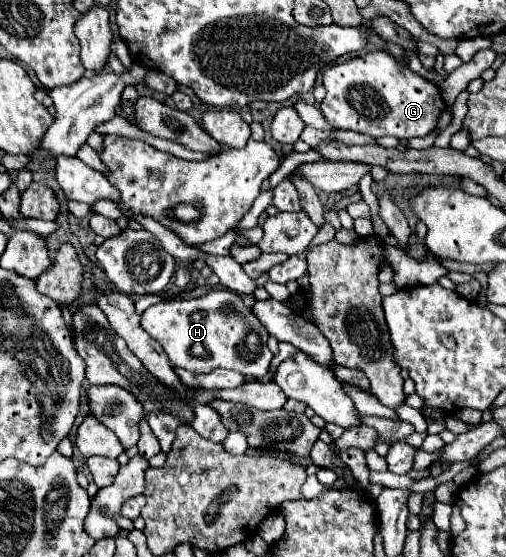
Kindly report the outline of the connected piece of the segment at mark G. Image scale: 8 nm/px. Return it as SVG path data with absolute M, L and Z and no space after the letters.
M368 52L366 56L328 68L324 72L324 88L326 98L320 110L326 122L334 128L354 130L374 138L394 136L410 140L414 136L426 136L446 108L438 86L414 74L410 68L400 66L386 52Z

